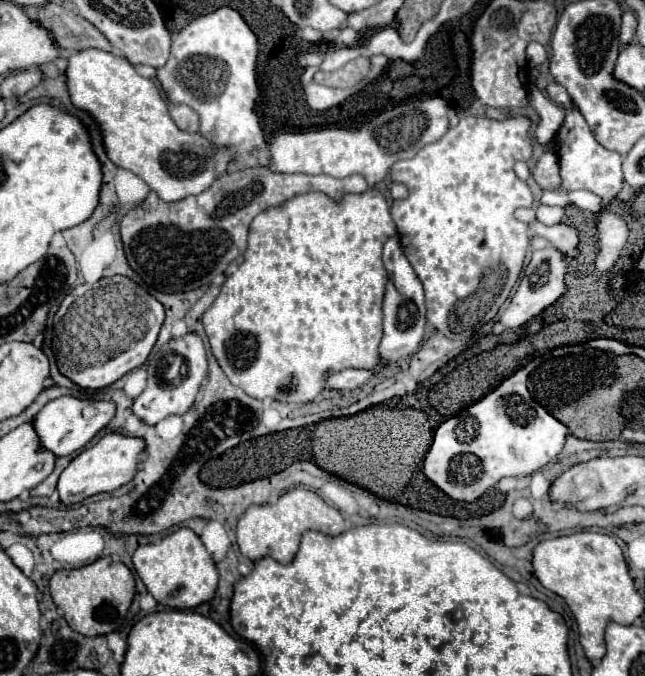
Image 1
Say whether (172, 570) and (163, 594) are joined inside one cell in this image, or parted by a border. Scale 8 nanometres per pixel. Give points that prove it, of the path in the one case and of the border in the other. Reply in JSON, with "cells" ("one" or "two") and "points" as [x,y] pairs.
{"cells":"one","points":[[167,589]]}

